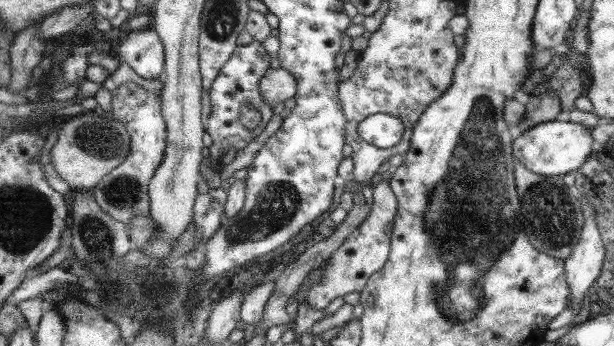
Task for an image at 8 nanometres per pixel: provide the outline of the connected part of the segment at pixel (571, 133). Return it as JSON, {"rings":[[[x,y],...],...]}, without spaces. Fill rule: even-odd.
{"rings":[[[556,119],[534,125],[517,134],[514,141],[514,156],[534,174],[560,176],[580,168],[590,156],[594,146],[591,129],[585,125]]]}

